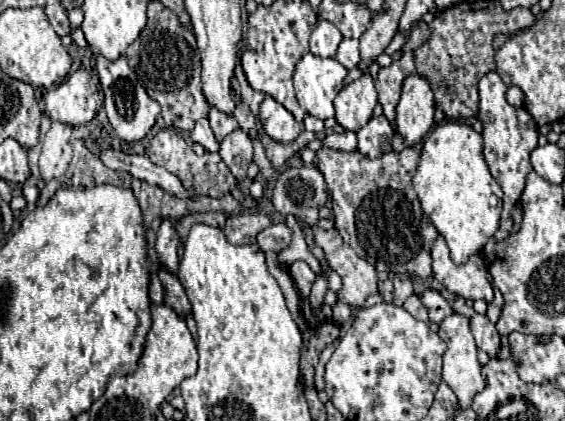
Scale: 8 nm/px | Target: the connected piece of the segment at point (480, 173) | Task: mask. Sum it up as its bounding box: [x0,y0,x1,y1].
[413,122,503,264]

